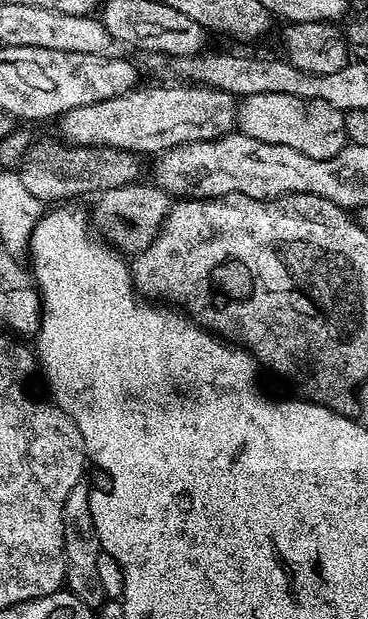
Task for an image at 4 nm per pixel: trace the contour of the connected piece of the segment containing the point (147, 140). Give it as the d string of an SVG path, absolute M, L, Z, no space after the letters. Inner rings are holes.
M161 85L165 87L142 87L126 91L124 95L109 97L105 101L97 101L89 105L81 105L77 109L69 109L58 116L58 138L70 147L112 147L118 151L134 151L141 157L158 156L182 143L196 143L220 139L223 135L232 134L236 130L236 100L228 91L216 87L200 87L198 85Z

